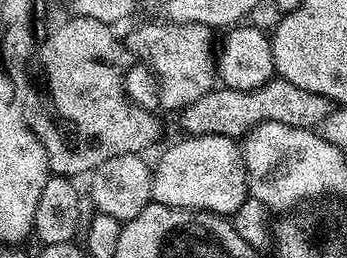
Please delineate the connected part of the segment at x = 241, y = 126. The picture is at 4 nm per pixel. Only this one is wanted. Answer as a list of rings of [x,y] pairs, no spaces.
[[[275,78],[256,90],[241,92],[221,86],[214,87],[204,98],[196,98],[181,113],[182,124],[192,136],[232,136],[245,137],[247,132],[264,122],[284,122],[297,128],[312,126],[330,112],[331,101],[322,96],[312,94],[308,90],[300,90],[300,86],[292,86],[292,82]]]

